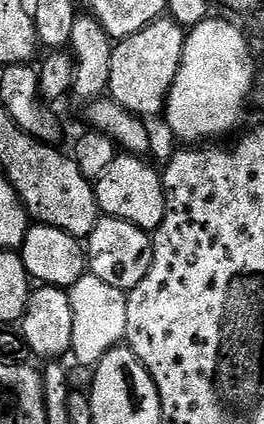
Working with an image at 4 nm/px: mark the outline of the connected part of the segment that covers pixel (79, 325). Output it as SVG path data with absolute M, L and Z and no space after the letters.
M83 275L69 290L73 310L71 352L76 364L98 364L111 348L122 345L127 334L127 297L121 290L101 282L101 278Z

